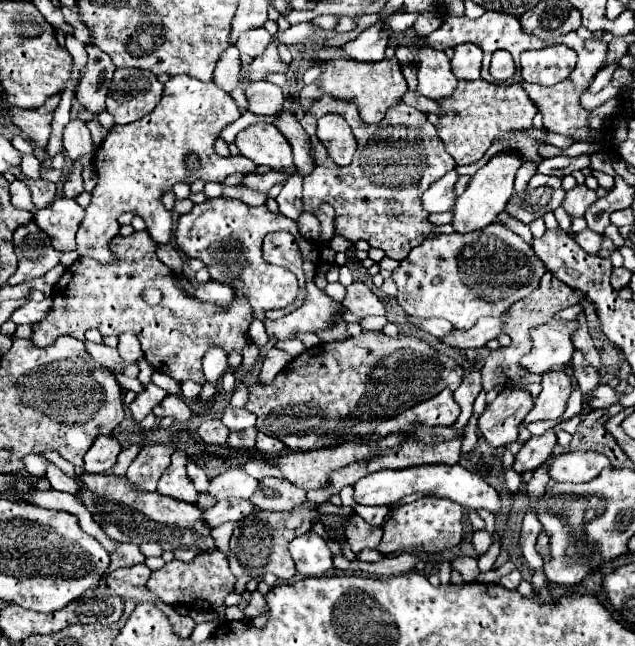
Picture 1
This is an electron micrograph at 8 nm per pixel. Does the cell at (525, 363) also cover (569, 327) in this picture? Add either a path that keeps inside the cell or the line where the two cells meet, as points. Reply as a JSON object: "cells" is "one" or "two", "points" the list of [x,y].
{"cells":"one","points":[[547,345]]}

